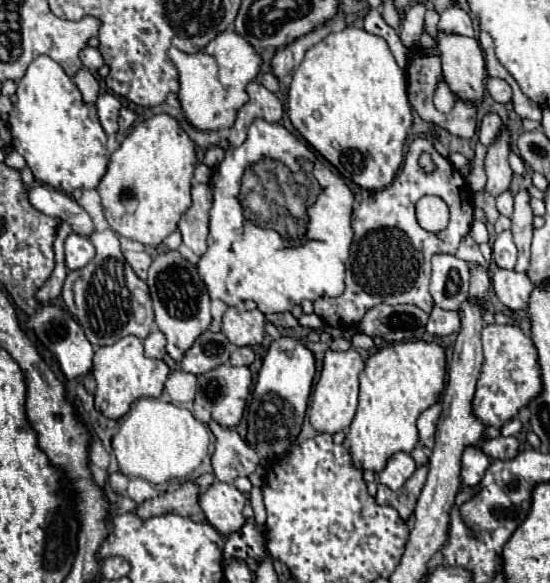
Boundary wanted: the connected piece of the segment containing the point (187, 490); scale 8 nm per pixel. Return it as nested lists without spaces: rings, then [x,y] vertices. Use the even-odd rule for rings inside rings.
[[[184,482],[176,490],[176,494],[164,492],[152,500],[142,502],[138,506],[136,514],[140,518],[154,518],[154,516],[162,516],[162,514],[180,514],[194,522],[204,522],[206,518],[204,518],[204,512],[200,510],[198,494],[200,494],[200,486],[196,482]]]

